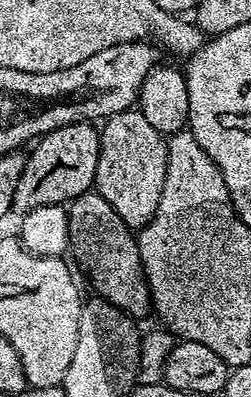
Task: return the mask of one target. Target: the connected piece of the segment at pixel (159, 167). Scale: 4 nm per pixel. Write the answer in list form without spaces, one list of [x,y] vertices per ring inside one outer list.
[[[138,109],[122,111],[116,115],[108,115],[102,120],[99,132],[99,144],[101,153],[97,161],[97,173],[95,174],[94,190],[99,192],[113,209],[117,209],[117,217],[125,221],[125,225],[132,229],[142,229],[145,224],[157,213],[157,205],[161,201],[161,189],[165,189],[165,169],[167,168],[167,139]]]

